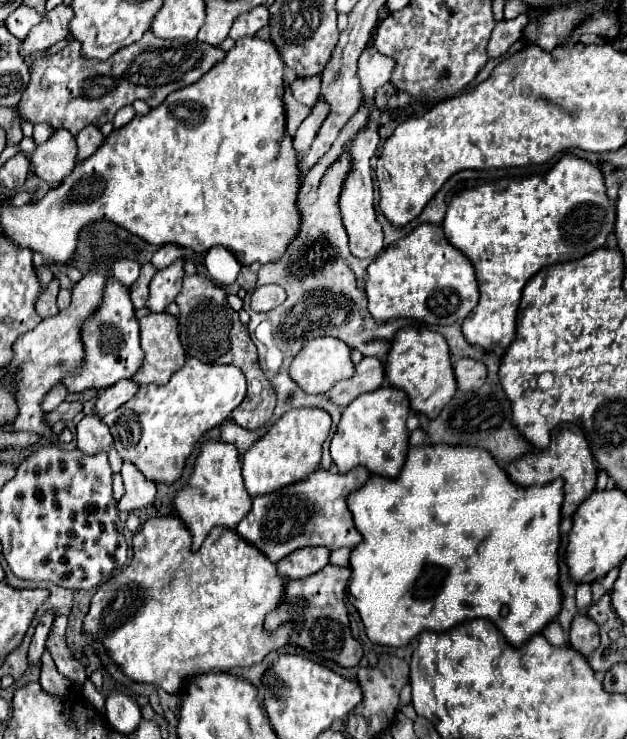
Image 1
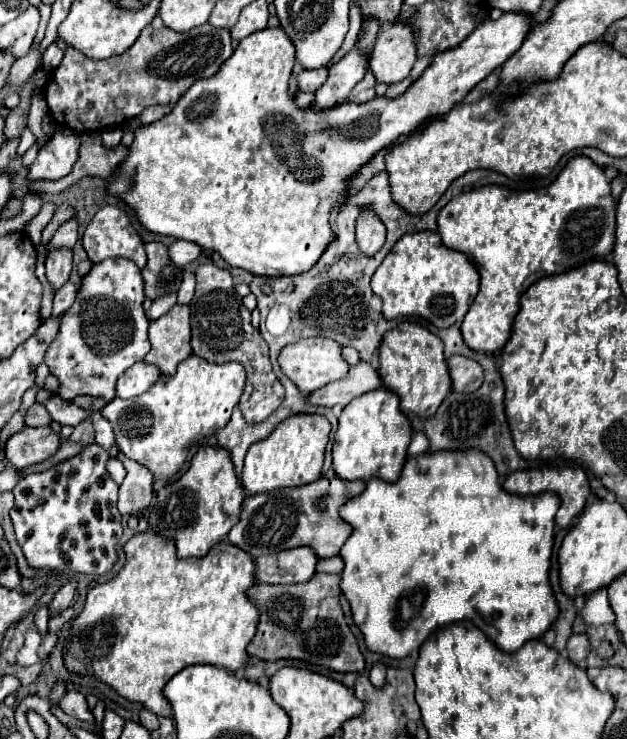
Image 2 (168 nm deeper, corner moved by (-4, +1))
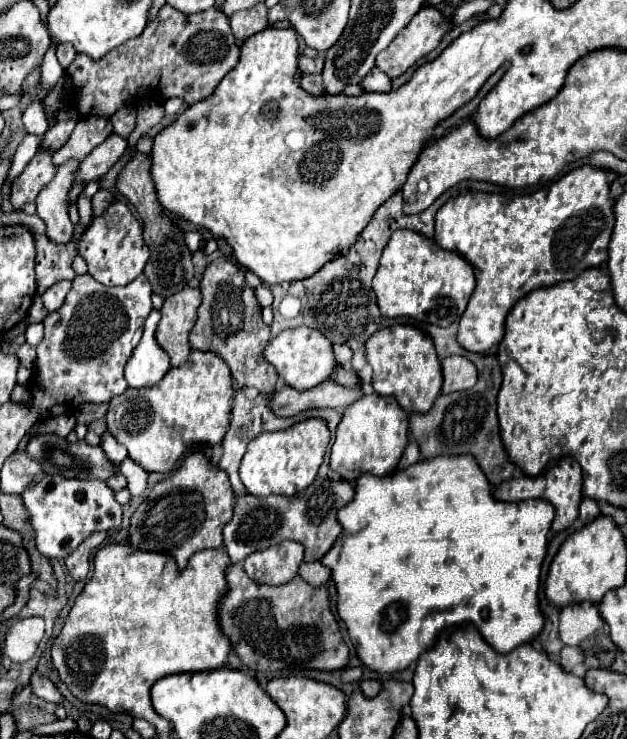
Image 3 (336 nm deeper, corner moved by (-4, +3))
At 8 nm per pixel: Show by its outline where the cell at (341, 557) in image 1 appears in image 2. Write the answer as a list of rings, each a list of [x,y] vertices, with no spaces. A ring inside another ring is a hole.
[[[334,556],[334,558],[322,558],[318,572],[338,572],[340,574],[342,568],[344,568],[344,562],[340,560],[340,556]]]

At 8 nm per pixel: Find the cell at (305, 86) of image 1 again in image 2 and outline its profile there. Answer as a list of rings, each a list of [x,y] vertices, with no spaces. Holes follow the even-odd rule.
[[[316,68],[316,70],[302,70],[298,76],[298,90],[302,92],[316,92],[328,78],[328,68]]]

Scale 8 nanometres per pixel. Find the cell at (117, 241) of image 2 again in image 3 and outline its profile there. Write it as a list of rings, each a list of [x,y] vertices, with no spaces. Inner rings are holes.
[[[118,200],[112,202],[100,216],[90,220],[88,228],[84,230],[82,238],[78,240],[76,250],[86,260],[88,274],[106,286],[130,284],[134,278],[142,274],[146,260],[150,256],[150,250],[142,238],[140,222],[134,218],[130,208]]]

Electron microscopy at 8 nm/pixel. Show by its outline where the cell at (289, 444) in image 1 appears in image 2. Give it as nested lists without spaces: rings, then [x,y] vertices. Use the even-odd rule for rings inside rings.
[[[296,414],[280,422],[268,438],[254,442],[248,448],[242,470],[242,484],[248,494],[270,492],[288,486],[304,486],[320,478],[328,436],[330,422],[322,414]]]

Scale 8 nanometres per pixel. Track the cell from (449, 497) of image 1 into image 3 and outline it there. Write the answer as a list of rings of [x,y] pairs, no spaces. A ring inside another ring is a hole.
[[[470,454],[462,456],[438,456],[432,460],[422,460],[412,464],[410,468],[404,470],[394,470],[388,476],[372,476],[364,474],[356,482],[356,494],[354,500],[348,502],[344,508],[338,512],[338,522],[342,526],[342,534],[336,540],[334,548],[322,558],[322,564],[330,568],[332,580],[336,584],[338,592],[338,614],[344,620],[348,632],[350,632],[350,642],[356,648],[358,658],[362,660],[364,666],[378,674],[394,674],[400,670],[406,670],[422,652],[432,648],[438,640],[440,630],[452,624],[462,624],[462,622],[472,622],[480,634],[496,648],[496,652],[512,652],[514,648],[532,642],[544,628],[544,616],[538,608],[538,588],[540,588],[540,566],[546,554],[546,542],[548,542],[548,526],[552,522],[552,508],[544,504],[544,500],[524,500],[524,504],[516,502],[498,502],[492,496],[490,484],[486,476],[482,474],[480,466]]]

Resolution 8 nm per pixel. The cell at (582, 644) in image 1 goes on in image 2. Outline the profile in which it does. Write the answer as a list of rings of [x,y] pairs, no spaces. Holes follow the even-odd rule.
[[[572,634],[568,640],[568,658],[576,664],[576,666],[584,666],[586,656],[590,654],[590,640],[586,634]]]

